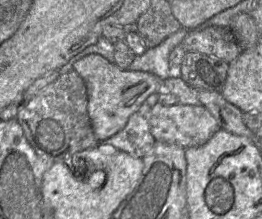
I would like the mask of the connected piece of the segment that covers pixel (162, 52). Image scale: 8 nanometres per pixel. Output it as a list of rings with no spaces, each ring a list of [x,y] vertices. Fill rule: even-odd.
[[[181,28],[156,47],[147,49],[143,54],[135,56],[128,70],[148,72],[162,80],[171,77],[174,74],[174,68],[169,63],[169,54],[177,45],[182,43],[187,32],[186,29]]]

